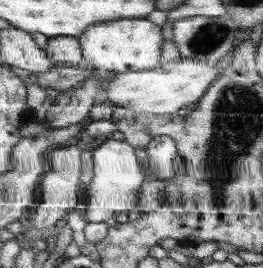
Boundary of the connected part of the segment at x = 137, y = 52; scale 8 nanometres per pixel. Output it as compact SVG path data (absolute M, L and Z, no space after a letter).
M147 18L123 19L111 22L98 22L90 26L80 37L80 46L84 55L84 64L110 72L122 74L128 72L150 71L162 63L162 26Z

